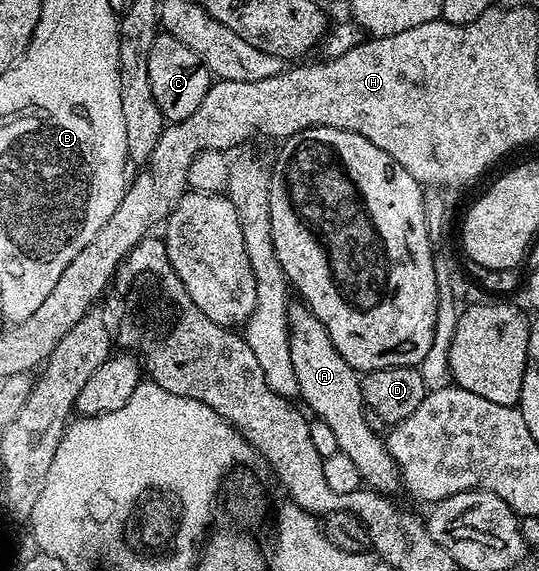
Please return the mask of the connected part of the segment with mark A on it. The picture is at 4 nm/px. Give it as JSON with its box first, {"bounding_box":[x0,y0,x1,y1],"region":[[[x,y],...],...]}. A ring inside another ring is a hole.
{"bounding_box":[289,300,402,495],"region":[[[300,300],[294,301],[289,307],[289,339],[291,365],[295,367],[299,398],[317,413],[314,415],[327,424],[327,428],[331,428],[339,443],[340,453],[347,455],[355,463],[355,468],[359,468],[362,483],[380,494],[396,495],[396,490],[402,489],[401,473],[386,439],[367,424],[361,374],[351,364],[347,364],[343,356],[339,356],[339,348],[335,348],[335,344],[331,344],[331,336],[327,336],[327,328],[319,324],[317,317]]]}

